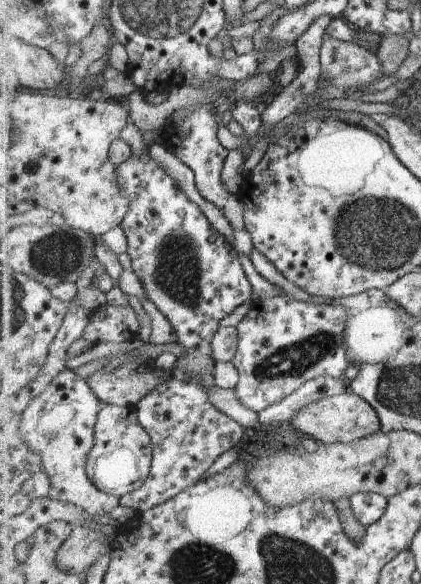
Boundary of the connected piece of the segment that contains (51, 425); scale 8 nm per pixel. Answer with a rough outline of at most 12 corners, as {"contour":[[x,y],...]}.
{"contour":[[63,370],[20,415],[49,496],[107,515],[86,472],[103,402]]}

